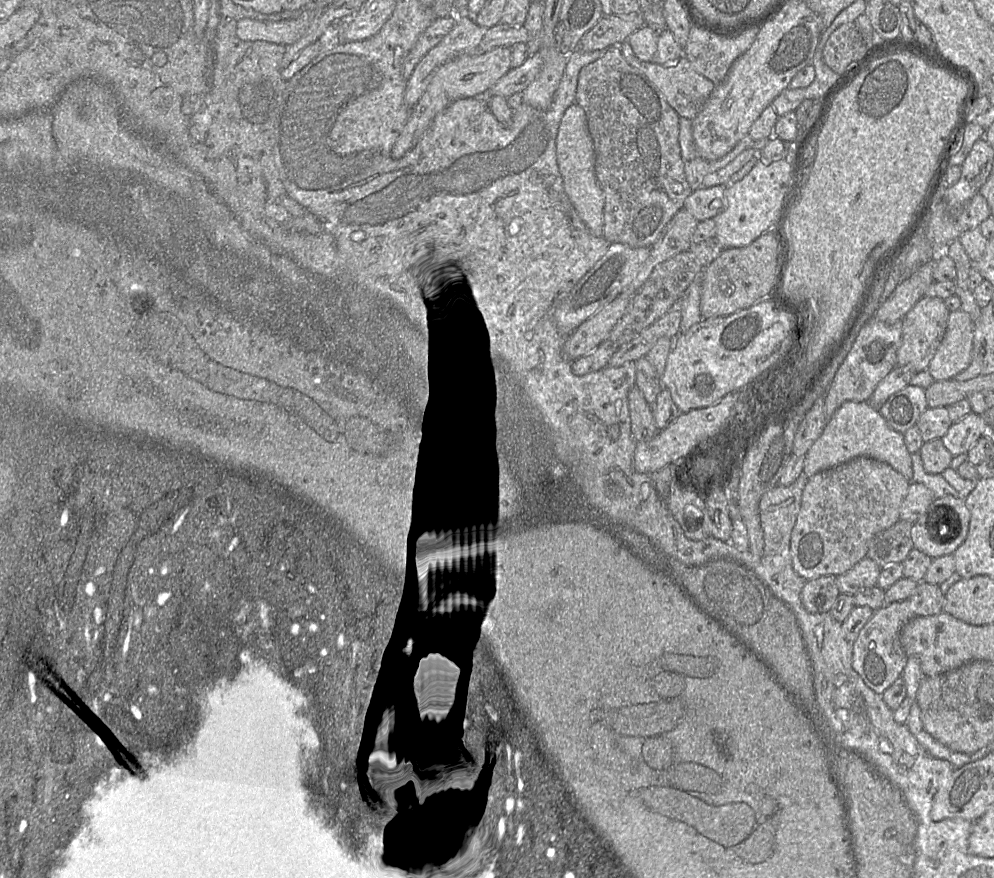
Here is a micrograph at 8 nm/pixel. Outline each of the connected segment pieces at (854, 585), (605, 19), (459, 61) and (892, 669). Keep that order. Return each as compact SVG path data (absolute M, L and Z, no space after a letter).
M865 557L843 574L837 575L840 593L855 595L878 585L882 568L870 557Z
M641 11L627 15L603 15L580 39L582 51L605 50L610 46L628 41L628 36L645 25Z
M496 47L481 55L461 55L444 64L436 73L396 140L391 156L402 158L429 128L438 113L455 100L481 96L511 68L511 48Z
M910 599L885 604L874 611L853 642L852 667L864 683L877 694L882 694L897 678L902 676L908 656L901 644L901 631L914 617L916 615Z

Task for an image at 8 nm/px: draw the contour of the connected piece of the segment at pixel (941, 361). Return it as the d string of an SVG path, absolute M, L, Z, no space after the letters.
M958 309L950 312L945 335L927 370L934 381L953 379L971 363L975 323Z

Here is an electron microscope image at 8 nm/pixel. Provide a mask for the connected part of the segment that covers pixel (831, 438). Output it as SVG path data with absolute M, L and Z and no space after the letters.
M847 401L836 410L820 437L807 451L803 472L811 477L819 471L861 456L889 464L912 482L912 458L905 446L903 434L892 429L878 411L878 407L869 402Z

